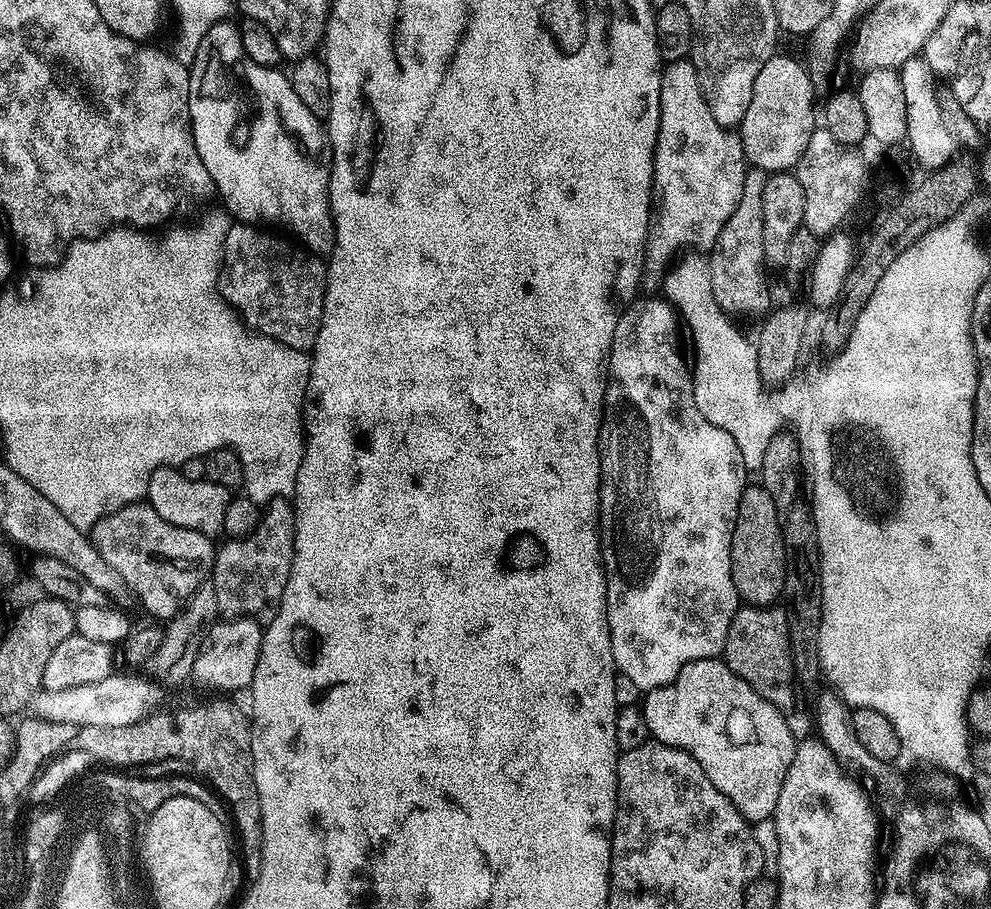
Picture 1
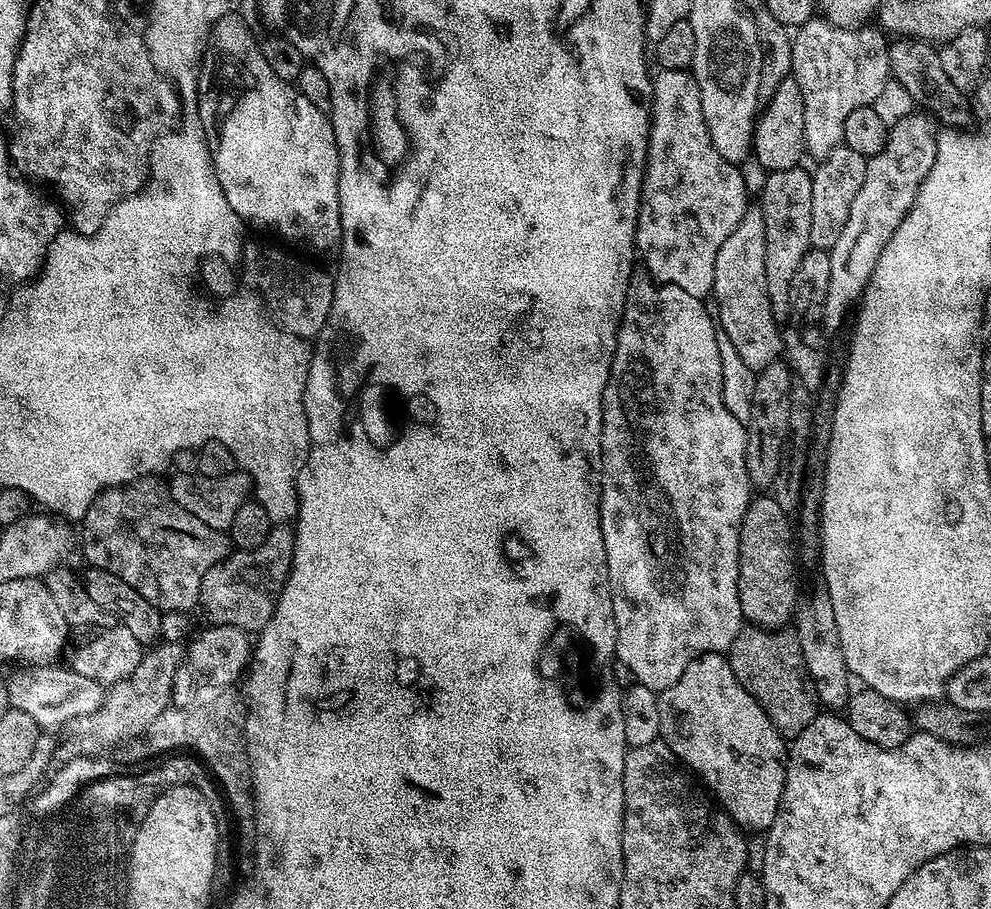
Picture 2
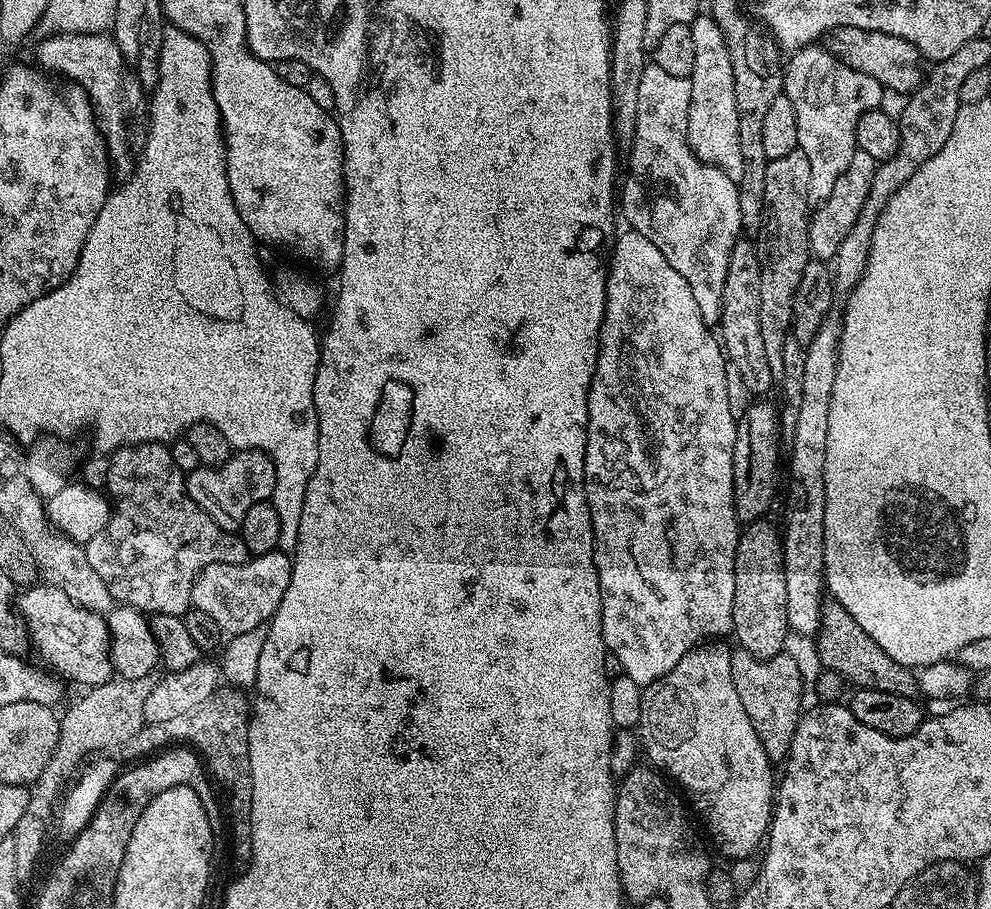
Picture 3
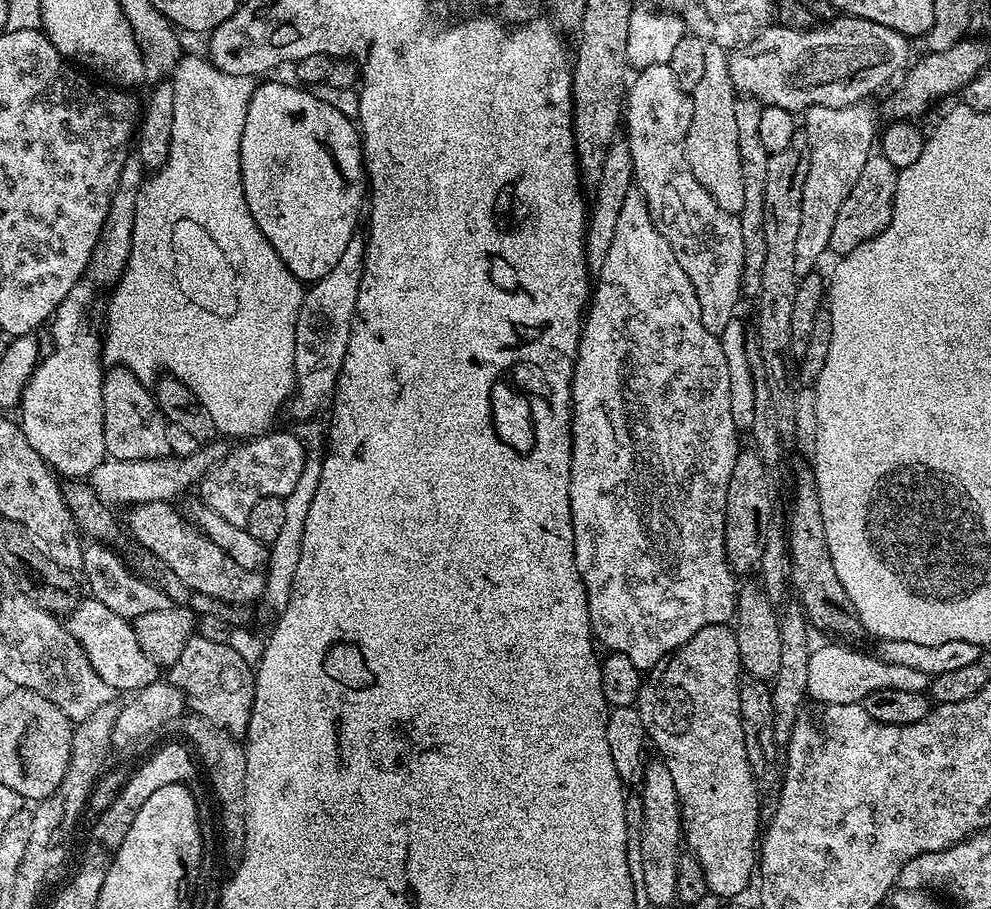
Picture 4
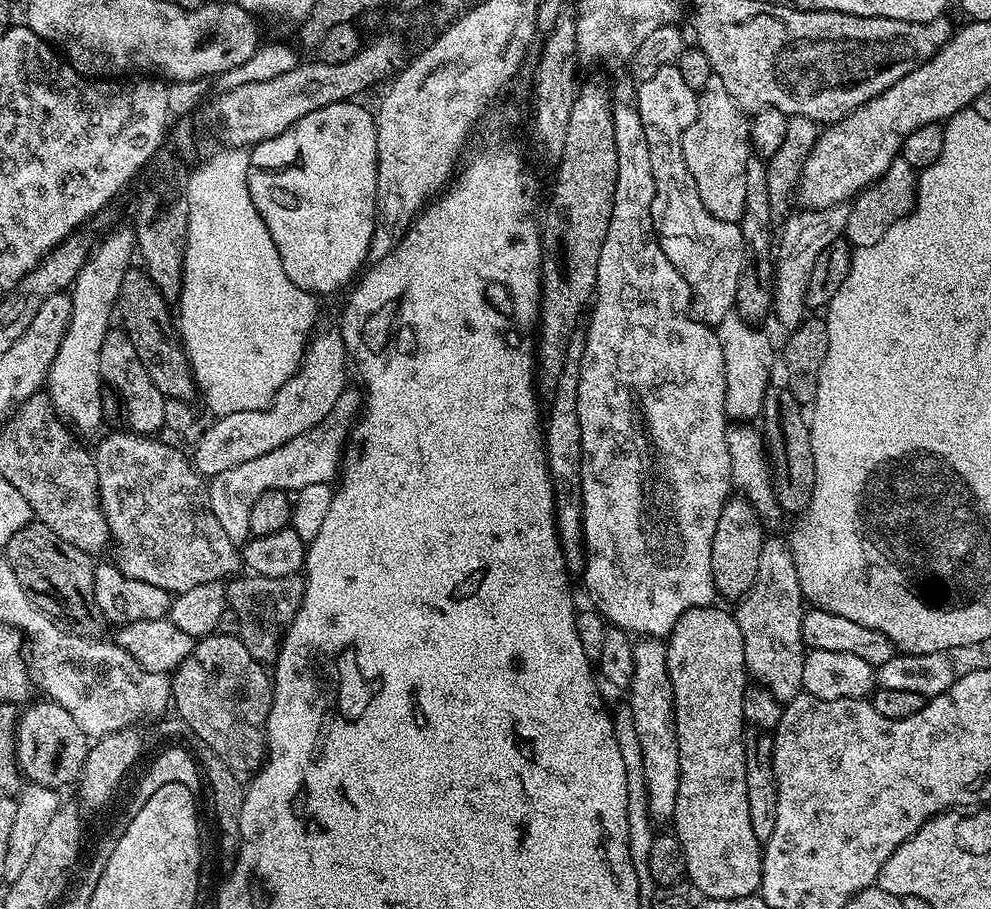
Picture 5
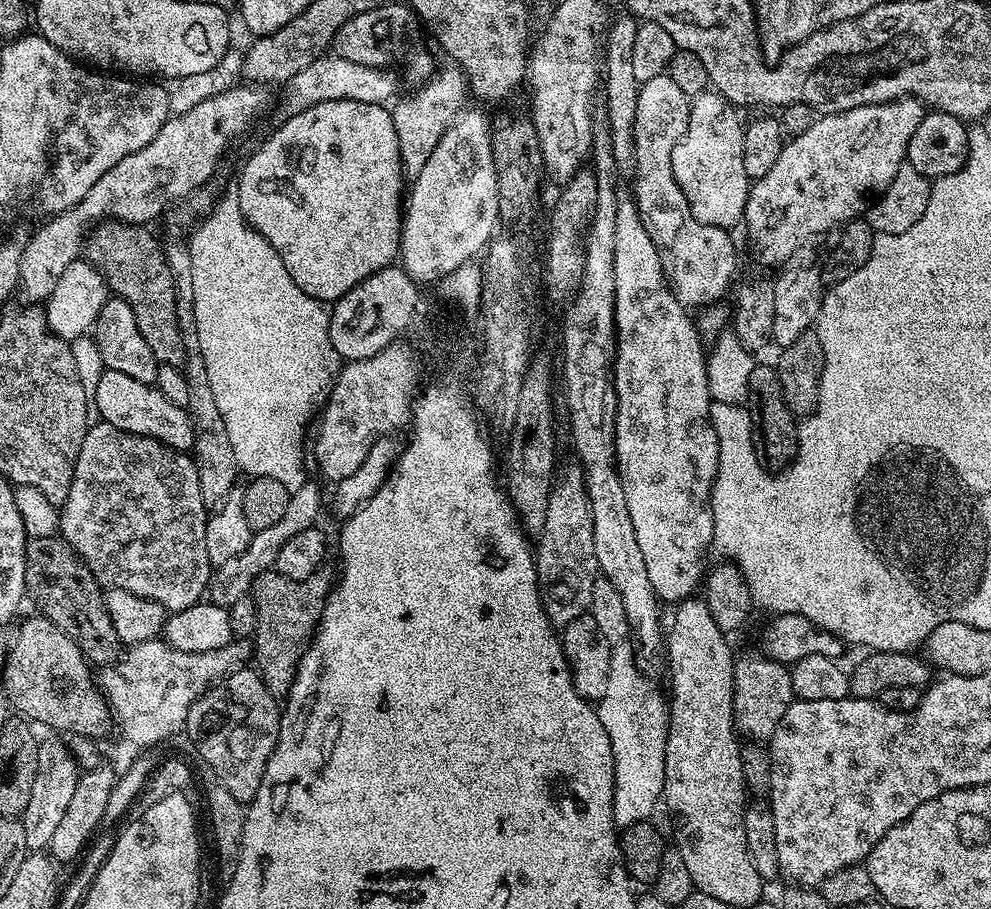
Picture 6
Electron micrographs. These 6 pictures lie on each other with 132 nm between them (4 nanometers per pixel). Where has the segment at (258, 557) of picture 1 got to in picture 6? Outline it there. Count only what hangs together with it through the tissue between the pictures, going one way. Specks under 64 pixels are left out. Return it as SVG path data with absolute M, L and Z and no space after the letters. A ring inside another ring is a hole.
M96 422L89 427L86 438L80 447L74 478L68 491L68 499L64 501L58 512L58 532L81 560L84 560L85 565L93 572L94 578L105 589L130 590L130 594L138 594L142 598L150 598L154 602L158 602L171 614L186 610L205 599L208 582L214 571L214 565L210 562L210 554L206 550L206 542L204 541L209 515L210 512L204 505L199 485L199 470L197 470L196 462L189 453L169 448L168 445L163 444L161 440L156 440L153 436L130 434L126 430L118 430L118 426Z

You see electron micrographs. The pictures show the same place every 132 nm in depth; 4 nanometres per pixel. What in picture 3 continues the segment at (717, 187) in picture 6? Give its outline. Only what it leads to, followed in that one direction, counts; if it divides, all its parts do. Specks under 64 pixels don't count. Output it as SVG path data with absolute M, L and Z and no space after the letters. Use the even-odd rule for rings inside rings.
M707 14L697 15L691 26L694 34L694 70L690 77L692 101L688 115L688 145L699 160L714 166L722 174L726 174L726 178L738 182L742 178L744 159L742 158L742 146L738 146L738 102L734 102L734 70L730 67L730 54L726 50L724 31Z

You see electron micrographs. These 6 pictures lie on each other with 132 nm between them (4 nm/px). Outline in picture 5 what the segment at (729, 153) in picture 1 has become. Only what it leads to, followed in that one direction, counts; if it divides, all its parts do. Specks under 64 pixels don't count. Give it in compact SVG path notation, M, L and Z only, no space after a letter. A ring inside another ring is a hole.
M675 64L662 66L654 78L646 78L638 84L638 110L642 114L642 130L646 130L646 146L650 150L650 163L654 170L654 202L652 203L652 221L656 227L656 237L660 240L662 250L670 262L686 278L692 291L692 315L703 324L719 326L735 309L738 278L744 265L744 243L739 224L722 222L702 206L702 198L698 198L698 186L688 173L686 158L682 154L682 138L686 130L698 118L699 95L686 86L682 73Z

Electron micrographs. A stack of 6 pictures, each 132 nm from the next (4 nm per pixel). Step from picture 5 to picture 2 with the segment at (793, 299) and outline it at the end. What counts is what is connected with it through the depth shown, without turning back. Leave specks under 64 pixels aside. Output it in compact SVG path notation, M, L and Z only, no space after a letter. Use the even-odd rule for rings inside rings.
M811 18L795 29L792 36L792 71L791 79L796 80L798 90L802 92L804 103L804 146L807 155L823 158L829 156L835 148L844 143L846 118L853 110L875 102L883 87L890 81L888 65L889 45L880 40L860 40L856 30L844 30L839 33L840 40L832 40L838 35L833 25L820 18Z

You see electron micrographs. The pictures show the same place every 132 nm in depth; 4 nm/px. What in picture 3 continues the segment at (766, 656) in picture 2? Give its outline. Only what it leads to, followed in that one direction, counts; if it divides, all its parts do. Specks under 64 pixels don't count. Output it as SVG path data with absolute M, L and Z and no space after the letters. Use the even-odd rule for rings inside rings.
M736 650L730 658L730 674L734 674L734 690L738 690L738 698L742 698L742 706L746 706L746 718L750 718L758 734L758 742L762 742L762 750L766 750L768 757L776 762L783 761L787 757L790 742L794 742L794 730L802 715L802 708L796 705L796 700L804 696L804 676L800 673L799 662L788 655L787 651L783 651L774 658L759 660L749 652Z

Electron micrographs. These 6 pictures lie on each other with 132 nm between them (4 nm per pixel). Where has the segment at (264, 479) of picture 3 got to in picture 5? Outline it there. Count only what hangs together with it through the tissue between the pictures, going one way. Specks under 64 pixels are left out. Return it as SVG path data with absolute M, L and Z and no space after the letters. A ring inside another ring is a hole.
M349 386L338 398L334 410L318 422L306 434L298 434L298 438L290 438L278 450L270 450L270 454L262 454L262 458L253 458L250 462L242 462L242 466L234 466L231 470L222 470L222 474L211 477L208 484L210 510L214 510L214 518L226 530L226 538L230 538L237 546L252 536L250 530L250 509L254 501L266 490L283 488L299 490L315 483L331 485L337 479L342 468L344 450L348 447L348 437L362 411L362 392L359 387Z

